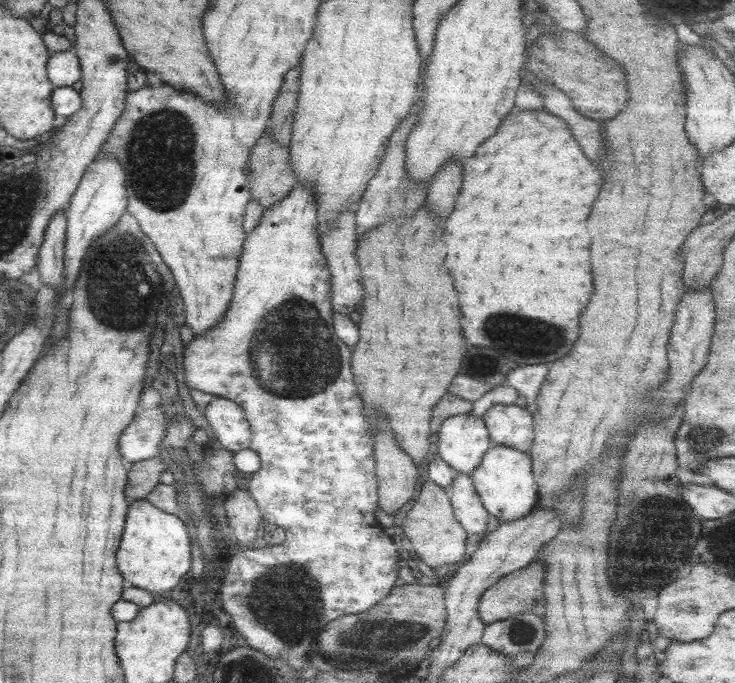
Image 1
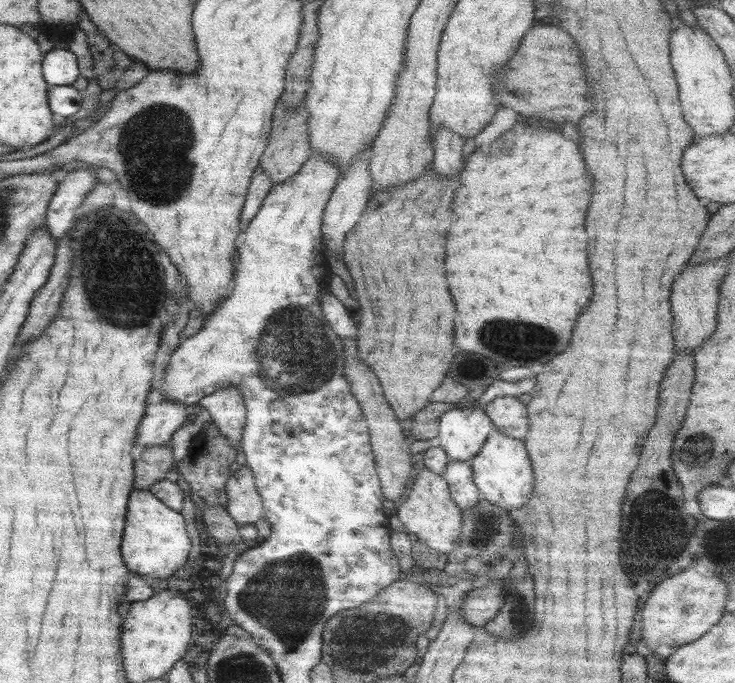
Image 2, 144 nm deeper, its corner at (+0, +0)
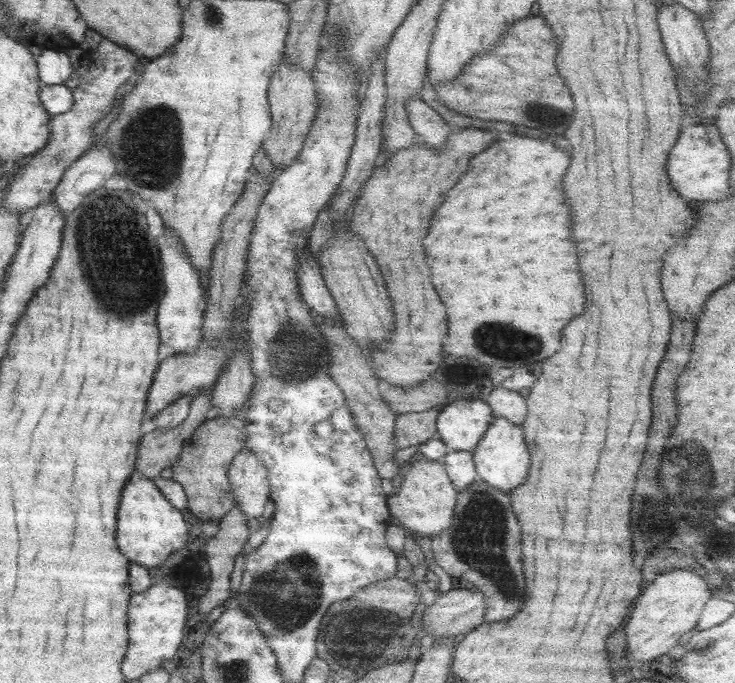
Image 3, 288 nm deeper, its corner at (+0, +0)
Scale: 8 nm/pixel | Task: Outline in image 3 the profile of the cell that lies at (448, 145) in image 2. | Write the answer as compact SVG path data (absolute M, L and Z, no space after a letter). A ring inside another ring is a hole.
M409 100L407 114L415 134L419 136L419 142L423 142L427 148L433 148L433 150L443 146L445 142L443 138L449 136L449 126L433 108L423 104L421 100Z

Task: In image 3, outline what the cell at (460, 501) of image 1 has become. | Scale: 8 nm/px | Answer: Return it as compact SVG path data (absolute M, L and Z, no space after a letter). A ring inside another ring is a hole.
M449 452L439 462L443 464L447 480L453 484L457 494L477 480L477 472L473 466L475 462L473 462L471 452Z

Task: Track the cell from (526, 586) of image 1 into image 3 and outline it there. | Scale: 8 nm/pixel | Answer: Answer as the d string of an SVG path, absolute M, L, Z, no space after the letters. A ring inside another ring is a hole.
M455 586L451 592L437 594L435 602L423 610L421 626L427 634L461 638L485 622L485 596L477 588Z

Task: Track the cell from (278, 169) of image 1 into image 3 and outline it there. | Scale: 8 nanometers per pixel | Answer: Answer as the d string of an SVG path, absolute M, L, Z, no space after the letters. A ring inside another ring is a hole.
M283 54L283 60L267 88L267 98L269 98L269 112L271 112L271 132L265 138L261 150L265 152L269 162L275 166L275 170L281 172L281 170L287 170L287 166L291 166L293 160L299 156L299 152L303 150L303 142L315 122L317 110L319 110L317 88L315 88L313 76L285 62L285 54Z

